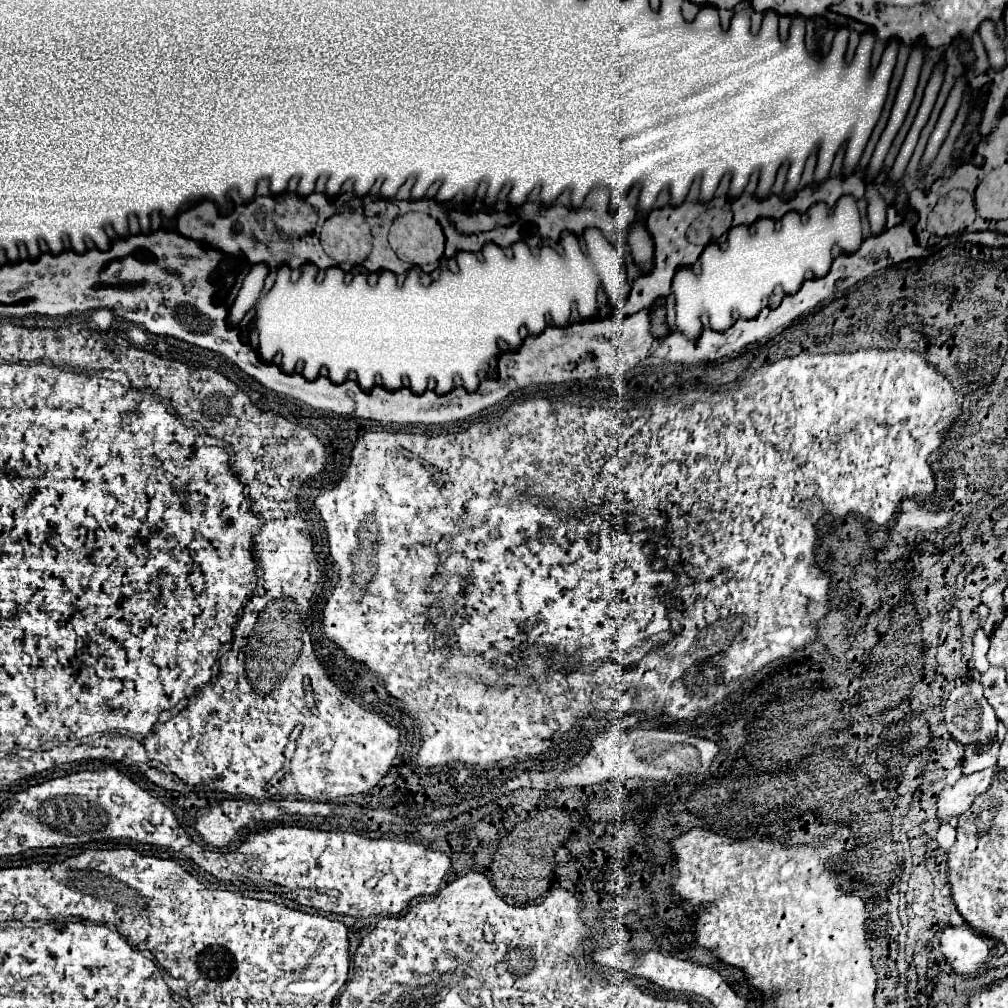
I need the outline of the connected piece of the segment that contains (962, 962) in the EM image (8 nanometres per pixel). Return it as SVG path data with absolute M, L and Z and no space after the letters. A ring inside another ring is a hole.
M968 925L944 927L940 949L952 969L964 975L978 975L980 965L986 963L990 953L990 945L984 941L984 935L976 933Z

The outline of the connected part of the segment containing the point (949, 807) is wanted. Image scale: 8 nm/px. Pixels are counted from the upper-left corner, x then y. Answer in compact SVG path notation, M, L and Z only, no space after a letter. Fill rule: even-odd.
M996 767L984 769L978 773L972 773L968 777L960 777L954 785L946 785L936 801L938 807L938 821L944 823L956 815L962 815L970 809L974 797L988 789L988 783L992 783L996 775Z

